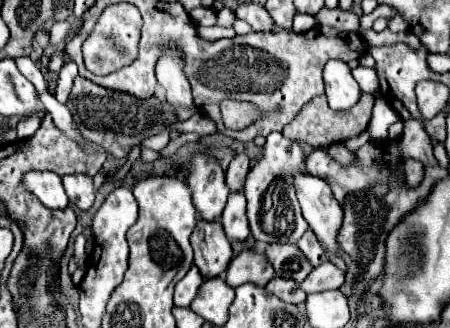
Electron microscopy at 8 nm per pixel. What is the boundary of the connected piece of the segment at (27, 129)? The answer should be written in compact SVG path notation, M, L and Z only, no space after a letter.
M38 115L20 119L20 123L18 123L18 127L16 127L16 129L18 129L18 137L20 137L20 139L32 137L32 133L36 133L38 127L40 127L40 117L38 117Z

